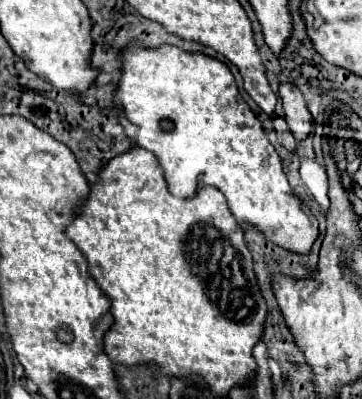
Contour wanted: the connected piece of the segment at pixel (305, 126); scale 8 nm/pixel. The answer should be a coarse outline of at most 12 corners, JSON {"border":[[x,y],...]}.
{"border":[[282,83],[288,129],[296,141],[312,131],[312,115],[302,93],[294,85]]}

